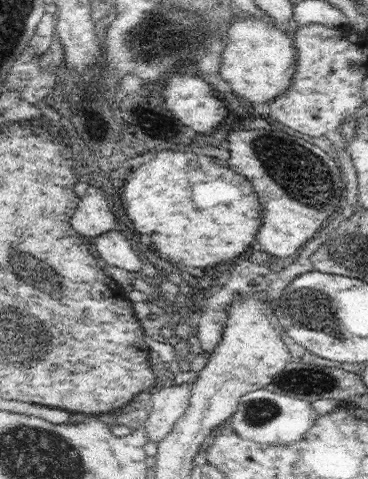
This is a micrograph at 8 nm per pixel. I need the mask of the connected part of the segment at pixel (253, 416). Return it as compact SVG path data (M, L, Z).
M267 388L251 391L240 398L237 411L230 420L232 428L236 430L241 438L254 440L256 443L270 444L283 447L292 444L302 438L308 430L312 429L314 422L319 417L310 406L304 401L304 411L302 411L302 398L290 397L290 395L274 395Z

